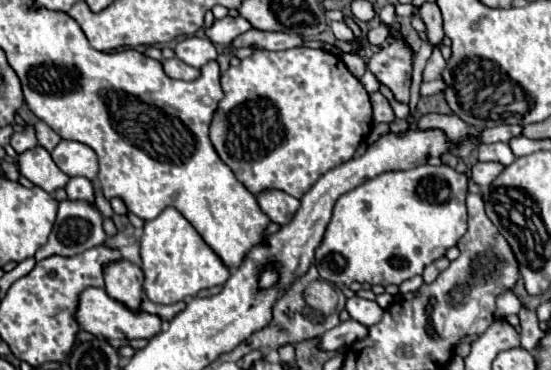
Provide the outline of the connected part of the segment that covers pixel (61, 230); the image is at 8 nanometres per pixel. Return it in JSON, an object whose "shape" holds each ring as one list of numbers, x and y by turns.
{"shape":[[63,200,63,202,59,202,57,220,49,234,49,240,45,246,41,246,35,252,35,260,43,260,45,256,53,256,53,254,75,256,77,252,85,252,93,246,103,244,105,238,107,238,107,234,103,230,103,216,95,204,85,202,85,200]]}

